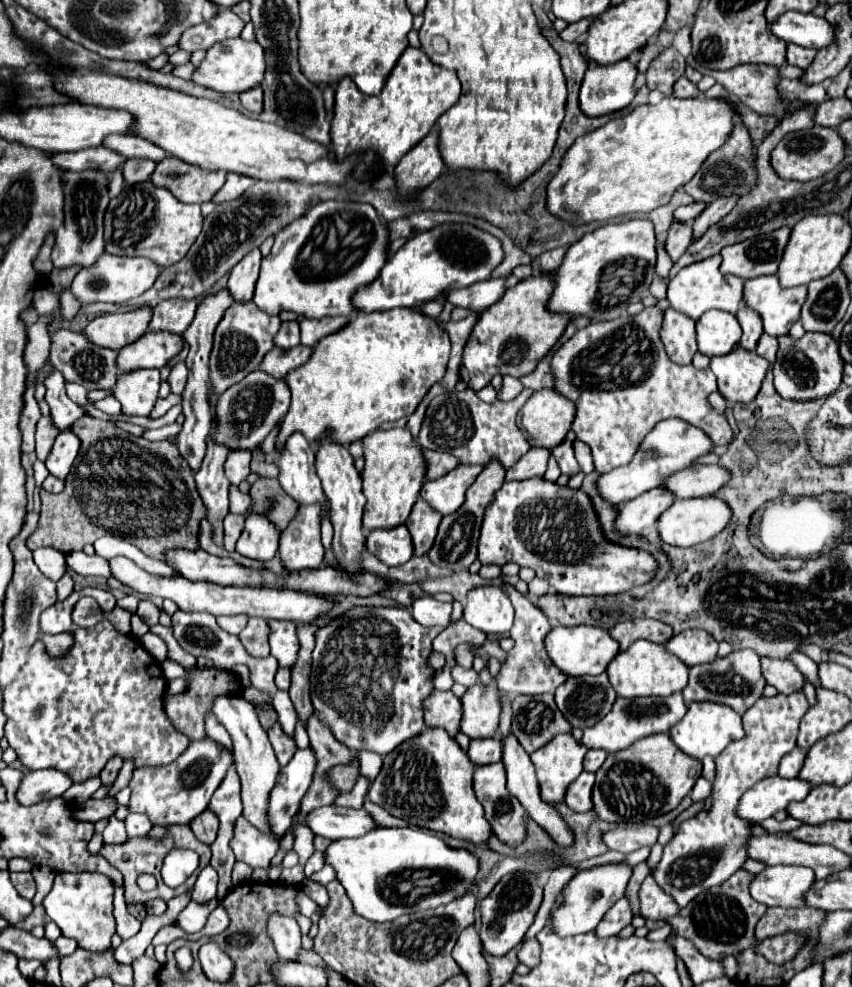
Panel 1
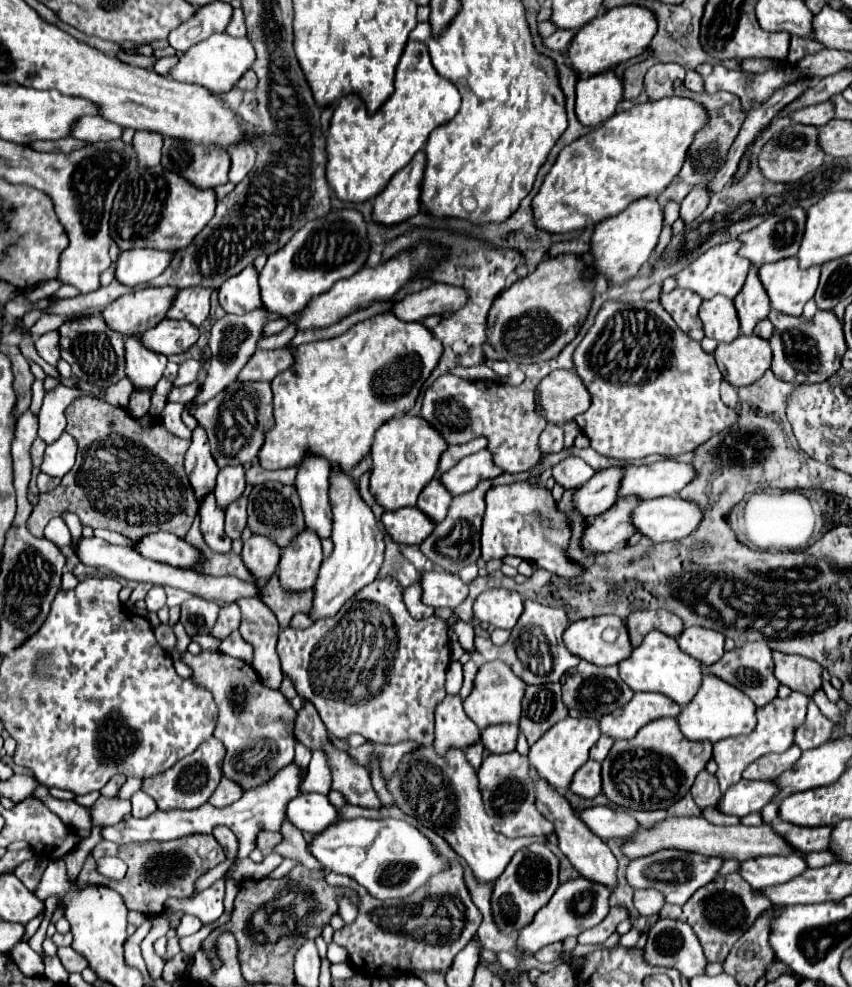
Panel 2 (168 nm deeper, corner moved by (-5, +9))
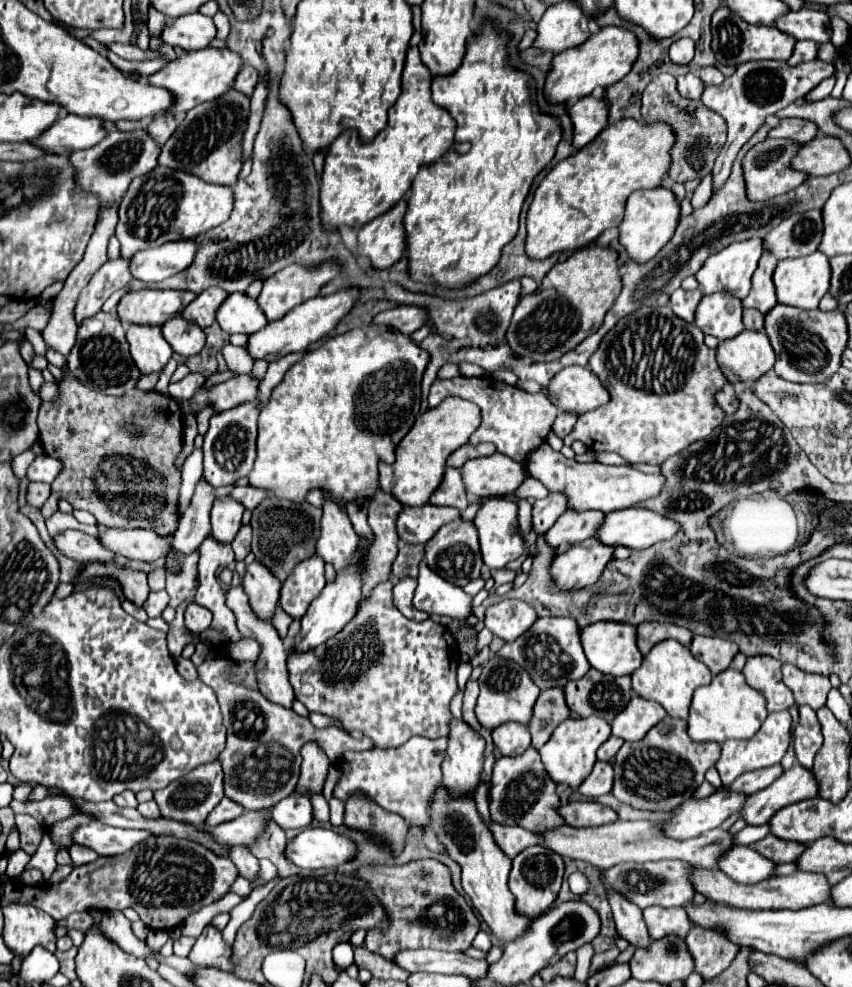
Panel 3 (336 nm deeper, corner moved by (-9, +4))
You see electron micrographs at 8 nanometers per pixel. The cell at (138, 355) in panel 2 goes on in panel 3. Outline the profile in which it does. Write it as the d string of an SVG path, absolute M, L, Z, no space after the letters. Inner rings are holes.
M130 325L126 339L130 343L130 355L142 375L160 373L172 357L172 349L162 337L160 327Z

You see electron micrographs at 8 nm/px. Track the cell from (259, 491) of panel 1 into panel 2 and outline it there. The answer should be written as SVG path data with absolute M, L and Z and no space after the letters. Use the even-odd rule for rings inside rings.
M268 482L268 484L252 488L248 496L248 528L252 530L252 534L266 536L272 542L276 542L280 548L286 548L290 540L306 528L296 488L276 484L276 482Z

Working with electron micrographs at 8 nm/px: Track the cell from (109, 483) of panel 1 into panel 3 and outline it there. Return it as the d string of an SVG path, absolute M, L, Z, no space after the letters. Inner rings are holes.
M66 373L66 379L60 383L60 397L54 403L40 405L38 427L46 455L58 457L64 463L62 473L52 483L50 499L40 509L44 519L58 511L60 499L66 499L74 509L92 513L98 525L106 529L148 529L166 537L176 533L180 521L178 493L182 475L174 461L182 449L182 409L174 399L156 391L144 393L138 389L132 389L122 397L110 397L88 389ZM128 427L138 427L138 433L130 433Z

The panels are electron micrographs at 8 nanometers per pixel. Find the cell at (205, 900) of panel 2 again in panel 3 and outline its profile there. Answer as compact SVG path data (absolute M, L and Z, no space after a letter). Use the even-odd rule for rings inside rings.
M206 925L202 935L196 939L188 959L194 965L230 971L230 955L232 955L232 949L222 941L220 931L214 925Z

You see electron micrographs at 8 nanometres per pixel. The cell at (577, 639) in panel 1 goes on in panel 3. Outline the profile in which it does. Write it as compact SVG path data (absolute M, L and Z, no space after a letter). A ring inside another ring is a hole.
M614 621L592 623L580 631L580 639L586 659L602 673L630 675L642 663L634 625Z

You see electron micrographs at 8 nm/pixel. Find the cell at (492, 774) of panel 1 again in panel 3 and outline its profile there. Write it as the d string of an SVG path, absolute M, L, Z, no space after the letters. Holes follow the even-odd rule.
M530 747L518 757L498 757L496 759L492 779L490 779L490 819L494 823L504 825L504 827L522 827L532 833L540 829L540 833L544 833L544 829L556 829L556 825L564 825L558 813L558 807L560 807L560 799L556 795L556 783L546 775L536 749Z

